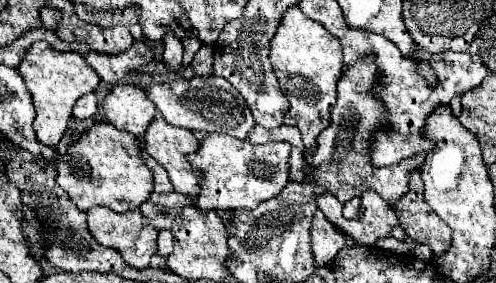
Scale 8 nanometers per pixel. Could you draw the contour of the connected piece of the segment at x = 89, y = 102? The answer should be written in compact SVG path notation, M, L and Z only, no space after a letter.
M94 93L82 95L74 105L74 117L76 119L88 119L96 113L96 107L98 107L98 99Z

